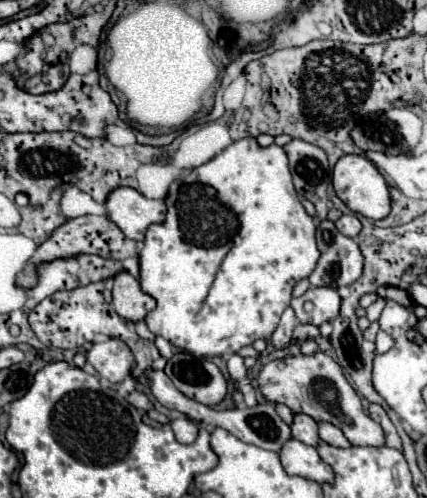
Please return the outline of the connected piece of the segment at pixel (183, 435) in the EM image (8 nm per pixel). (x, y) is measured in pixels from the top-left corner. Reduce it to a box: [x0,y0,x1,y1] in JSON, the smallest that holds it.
[170,417,198,443]

